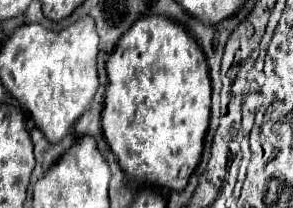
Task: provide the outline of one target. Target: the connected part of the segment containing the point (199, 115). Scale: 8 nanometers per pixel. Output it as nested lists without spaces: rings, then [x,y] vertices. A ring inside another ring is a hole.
[[[140,17],[120,37],[114,53],[106,61],[106,73],[108,87],[102,109],[102,131],[126,181],[150,183],[172,191],[184,189],[200,161],[210,123],[210,77],[206,57],[196,39],[168,17]]]

